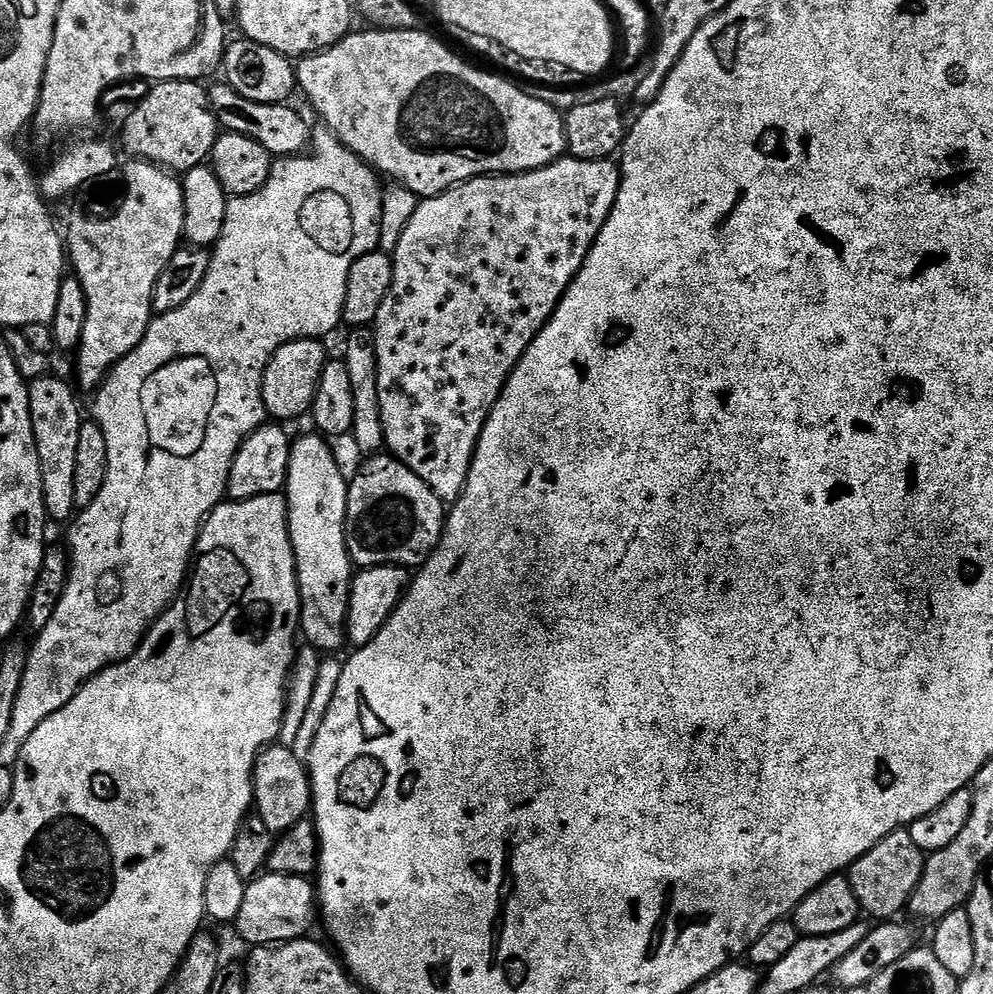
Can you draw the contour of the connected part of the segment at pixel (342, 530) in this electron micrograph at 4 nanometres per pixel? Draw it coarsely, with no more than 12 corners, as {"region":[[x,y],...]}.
{"region":[[323,435],[292,440],[288,533],[300,627],[348,634],[349,477]]}

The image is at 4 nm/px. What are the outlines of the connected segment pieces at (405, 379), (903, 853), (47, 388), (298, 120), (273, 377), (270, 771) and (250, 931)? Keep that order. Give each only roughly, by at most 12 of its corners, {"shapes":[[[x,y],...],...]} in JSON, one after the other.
{"shapes":[[[568,154],[421,199],[374,325],[446,506],[620,189]],[[892,832],[847,869],[861,909],[888,922],[920,886],[926,854]],[[28,384],[49,521],[73,519],[77,389]],[[210,88],[221,129],[254,138],[273,158],[309,147],[291,103],[250,102]],[[316,338],[270,358],[262,402],[273,421],[311,413],[330,359]],[[277,742],[252,771],[255,815],[274,834],[311,813],[308,765]],[[306,876],[247,881],[234,929],[248,946],[309,935],[318,892]]]}

